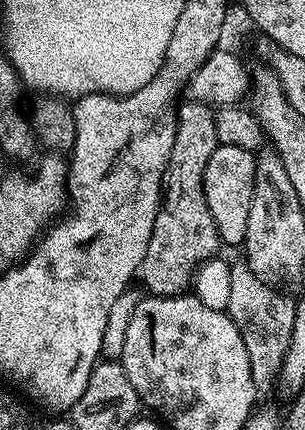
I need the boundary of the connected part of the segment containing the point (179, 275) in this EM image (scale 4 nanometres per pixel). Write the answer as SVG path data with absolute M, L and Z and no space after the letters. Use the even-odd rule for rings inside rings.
M185 101L177 111L177 130L175 147L171 147L171 159L165 168L165 180L161 195L161 208L155 215L155 227L151 231L151 243L147 243L147 252L143 254L143 263L137 269L139 281L145 284L144 292L155 297L177 297L186 292L193 284L193 275L197 266L211 257L218 256L223 242L211 219L211 207L207 207L207 195L203 191L203 179L207 171L207 159L217 150L215 135L215 112L210 106L198 101Z

